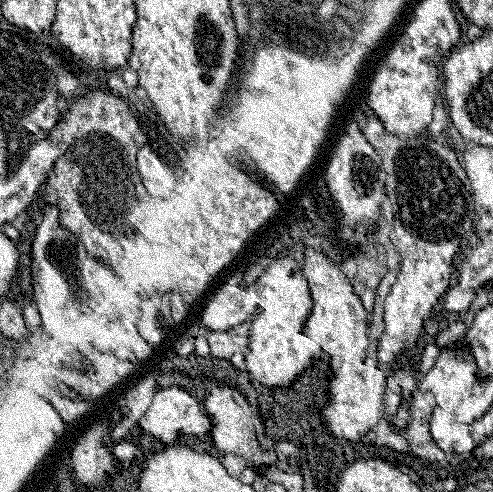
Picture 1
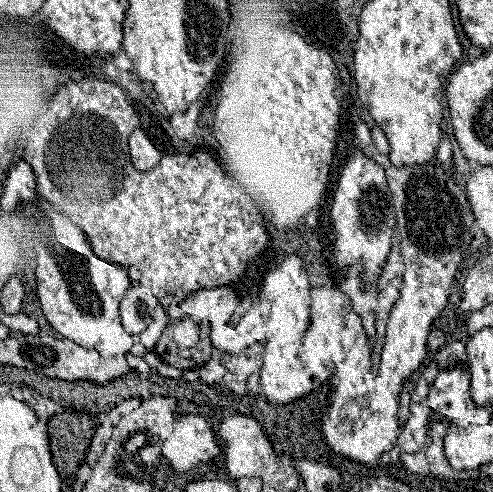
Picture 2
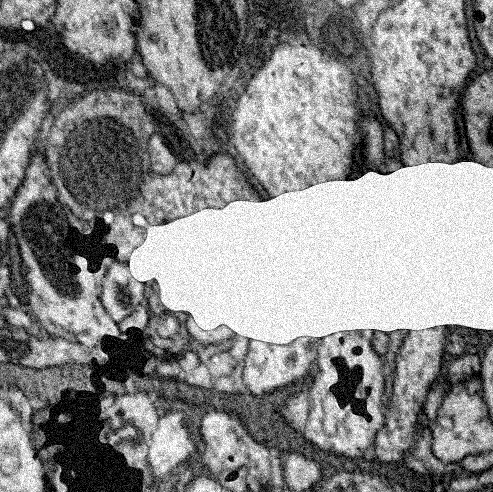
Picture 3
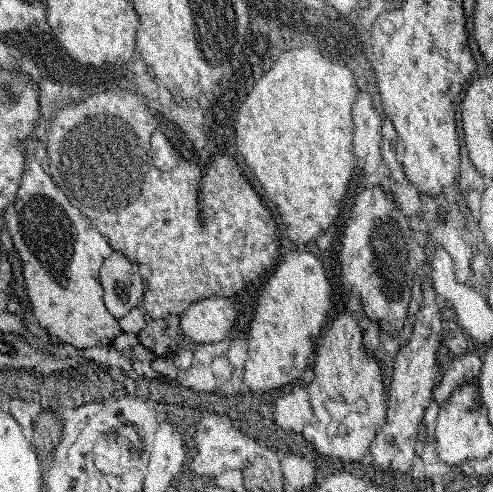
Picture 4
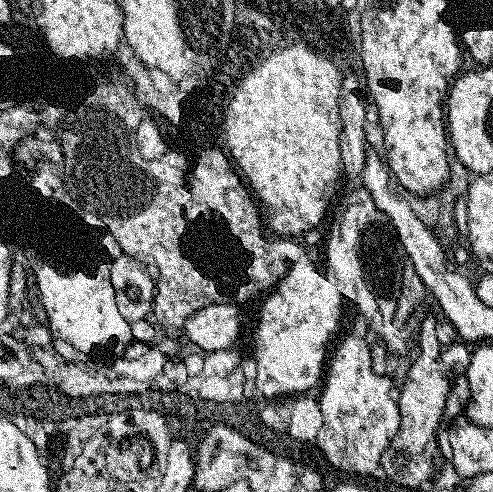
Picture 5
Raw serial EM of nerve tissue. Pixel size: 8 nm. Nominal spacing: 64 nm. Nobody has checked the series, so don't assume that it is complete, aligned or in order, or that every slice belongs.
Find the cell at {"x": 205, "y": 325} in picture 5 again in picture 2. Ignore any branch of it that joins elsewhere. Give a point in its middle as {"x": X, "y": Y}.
{"x": 208, "y": 310}

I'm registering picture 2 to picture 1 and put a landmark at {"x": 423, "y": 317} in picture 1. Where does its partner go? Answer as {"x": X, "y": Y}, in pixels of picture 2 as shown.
{"x": 425, "y": 333}

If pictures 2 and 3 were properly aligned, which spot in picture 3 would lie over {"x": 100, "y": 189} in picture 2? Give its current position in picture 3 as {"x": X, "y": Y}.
{"x": 116, "y": 197}

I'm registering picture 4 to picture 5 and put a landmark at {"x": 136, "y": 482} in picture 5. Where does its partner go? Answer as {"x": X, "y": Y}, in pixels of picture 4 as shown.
{"x": 123, "y": 474}

